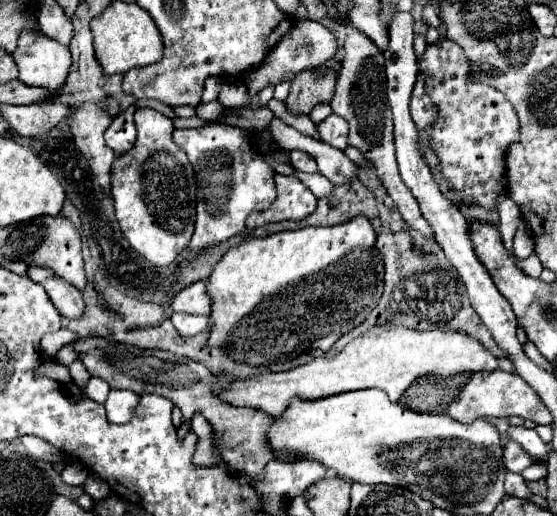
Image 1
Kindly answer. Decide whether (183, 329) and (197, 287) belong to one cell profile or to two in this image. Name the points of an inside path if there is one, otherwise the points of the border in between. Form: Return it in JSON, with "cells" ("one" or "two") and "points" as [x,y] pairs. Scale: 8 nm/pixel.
{"cells":"two","points":[[173,313],[193,314],[209,317]]}

